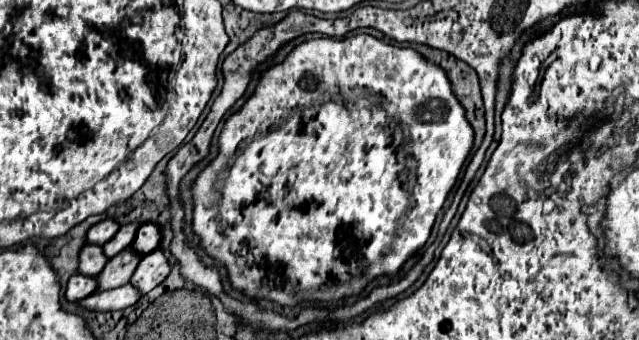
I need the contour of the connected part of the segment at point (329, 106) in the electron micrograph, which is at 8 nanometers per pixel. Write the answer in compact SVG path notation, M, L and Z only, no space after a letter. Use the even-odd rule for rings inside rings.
M358 33L344 39L318 37L302 41L284 57L282 63L276 63L270 69L266 69L260 75L258 85L254 93L248 97L248 101L232 117L226 119L218 147L220 147L218 157L210 161L192 183L192 199L194 199L192 233L198 237L200 241L198 245L206 251L206 255L210 255L216 263L222 263L226 267L230 285L236 291L242 291L252 301L268 299L282 307L298 307L302 301L314 299L334 301L360 295L368 287L368 283L374 281L376 277L396 275L402 269L402 265L418 249L424 247L436 223L436 215L444 207L446 197L456 185L460 169L474 147L474 129L466 119L466 109L452 91L448 73L438 63L426 59L412 47L390 45L372 35ZM340 87L344 91L360 89L370 93L356 95L352 99L336 99L336 89L340 91Z

